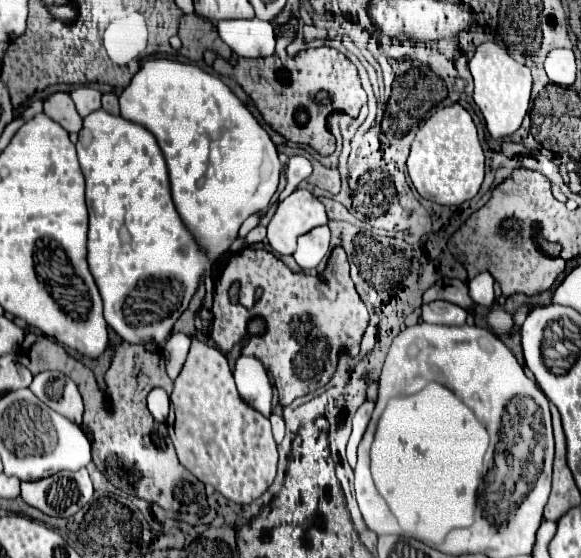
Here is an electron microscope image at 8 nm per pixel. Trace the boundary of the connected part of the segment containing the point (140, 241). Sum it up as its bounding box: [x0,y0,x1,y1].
[76,108,208,344]

